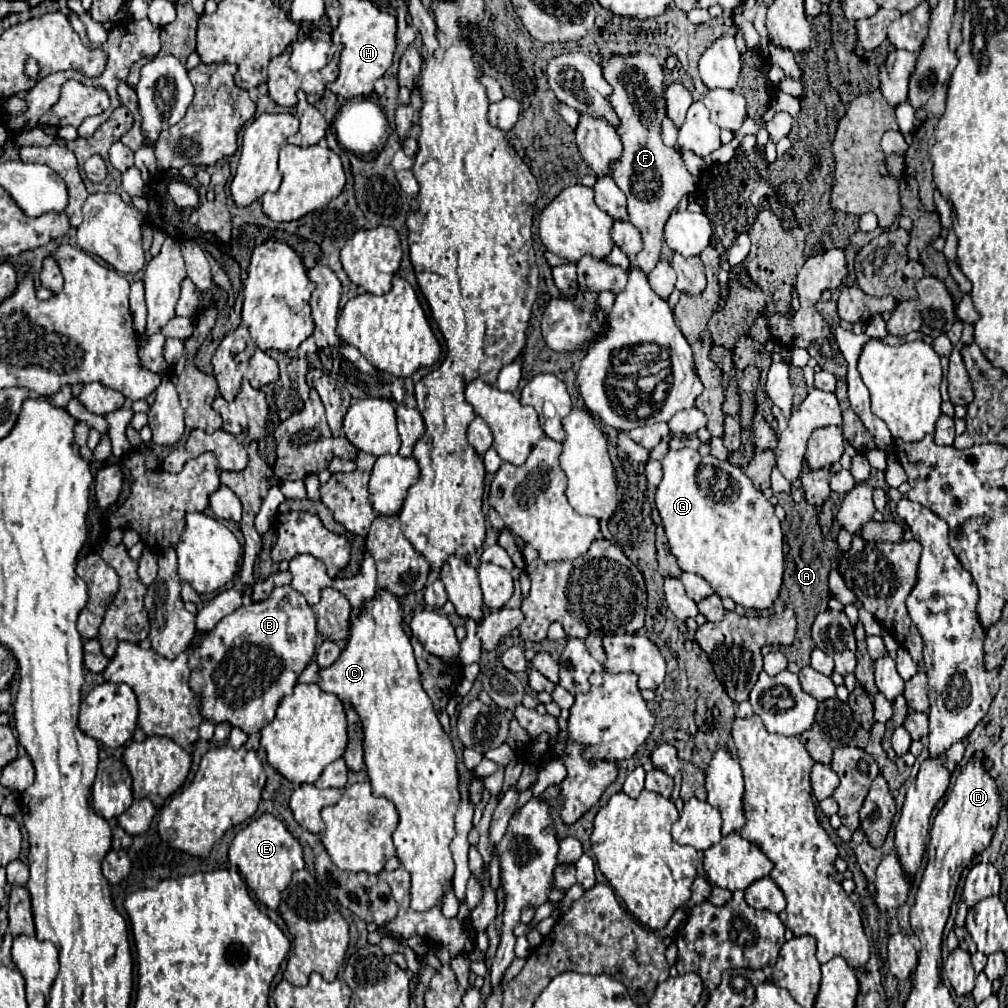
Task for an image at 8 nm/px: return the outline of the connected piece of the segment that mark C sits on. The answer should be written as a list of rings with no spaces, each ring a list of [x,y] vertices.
[[[379,589],[377,595],[373,599],[367,599],[363,603],[363,609],[359,611],[359,615],[351,617],[349,621],[349,631],[351,631],[351,641],[347,643],[345,651],[341,653],[341,657],[329,667],[329,669],[323,669],[321,671],[321,681],[319,681],[319,687],[327,693],[335,693],[343,705],[351,705],[359,719],[361,719],[361,725],[363,725],[363,755],[365,755],[365,767],[367,767],[367,775],[371,779],[371,789],[375,793],[375,797],[387,797],[399,811],[399,827],[397,831],[393,833],[393,841],[395,841],[395,849],[397,849],[397,857],[401,861],[401,865],[411,873],[411,907],[415,911],[427,911],[431,907],[435,907],[441,897],[447,893],[447,887],[453,879],[453,859],[451,859],[451,851],[449,851],[449,845],[455,837],[455,825],[453,825],[453,817],[455,817],[455,811],[457,811],[457,805],[459,805],[459,789],[457,789],[457,757],[455,757],[455,751],[453,751],[453,745],[451,745],[451,739],[449,735],[443,731],[441,723],[439,723],[439,717],[435,713],[435,707],[433,707],[433,701],[427,697],[427,693],[423,691],[421,687],[421,677],[419,677],[419,669],[417,669],[417,663],[415,663],[415,657],[413,657],[413,647],[411,647],[411,641],[409,641],[409,633],[403,629],[403,601],[401,597],[393,595],[391,591],[387,589]]]

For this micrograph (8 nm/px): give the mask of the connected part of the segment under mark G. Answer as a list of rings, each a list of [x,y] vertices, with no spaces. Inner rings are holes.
[[[683,447],[679,451],[669,451],[663,459],[663,481],[659,483],[657,487],[657,495],[655,495],[655,505],[659,509],[659,515],[663,519],[663,527],[665,527],[665,535],[669,539],[669,547],[671,547],[671,553],[677,557],[677,563],[681,567],[681,571],[687,571],[687,573],[695,573],[695,575],[701,575],[713,589],[719,597],[729,597],[733,599],[737,605],[743,605],[747,609],[769,609],[777,595],[779,595],[779,589],[781,589],[781,581],[783,581],[783,571],[785,571],[785,555],[783,555],[783,533],[781,533],[781,525],[779,525],[779,519],[775,517],[773,513],[773,505],[769,503],[769,499],[757,491],[753,487],[753,481],[735,465],[731,465],[729,461],[719,461],[715,459],[713,455],[707,455],[707,457],[701,457],[695,449],[689,449],[689,447]]]

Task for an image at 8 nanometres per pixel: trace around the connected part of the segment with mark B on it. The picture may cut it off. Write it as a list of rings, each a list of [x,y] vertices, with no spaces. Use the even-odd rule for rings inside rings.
[[[291,585],[277,587],[269,599],[253,603],[251,607],[239,607],[223,617],[215,629],[205,633],[189,657],[189,685],[191,691],[201,697],[201,717],[215,725],[231,723],[247,735],[259,733],[273,721],[281,697],[293,693],[299,675],[313,659],[315,645],[315,613],[305,597]],[[245,647],[251,649],[245,651],[247,659],[261,657],[261,661],[239,661],[235,653]]]

